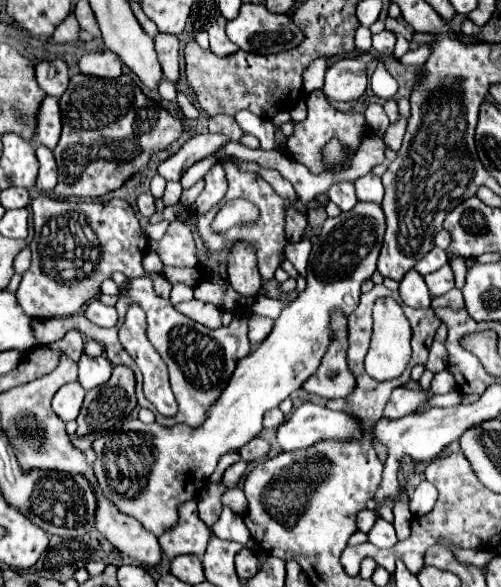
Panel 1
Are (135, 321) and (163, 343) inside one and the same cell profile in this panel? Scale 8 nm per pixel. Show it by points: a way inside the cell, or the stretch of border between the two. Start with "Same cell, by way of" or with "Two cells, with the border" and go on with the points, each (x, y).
Two cells, with the border (128, 305), (131, 302), (137, 302), (145, 311), (147, 321), (145, 334), (148, 341), (154, 346), (154, 349), (156, 349), (167, 365), (170, 382)

